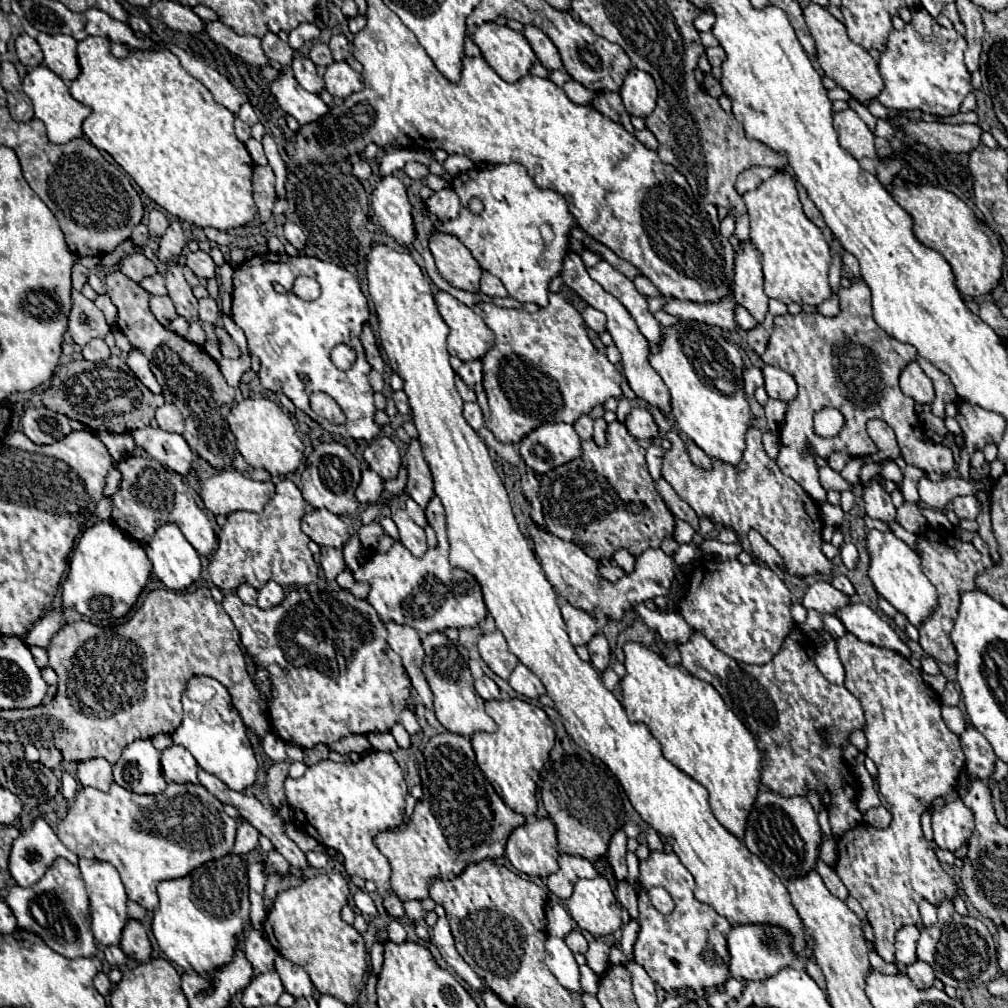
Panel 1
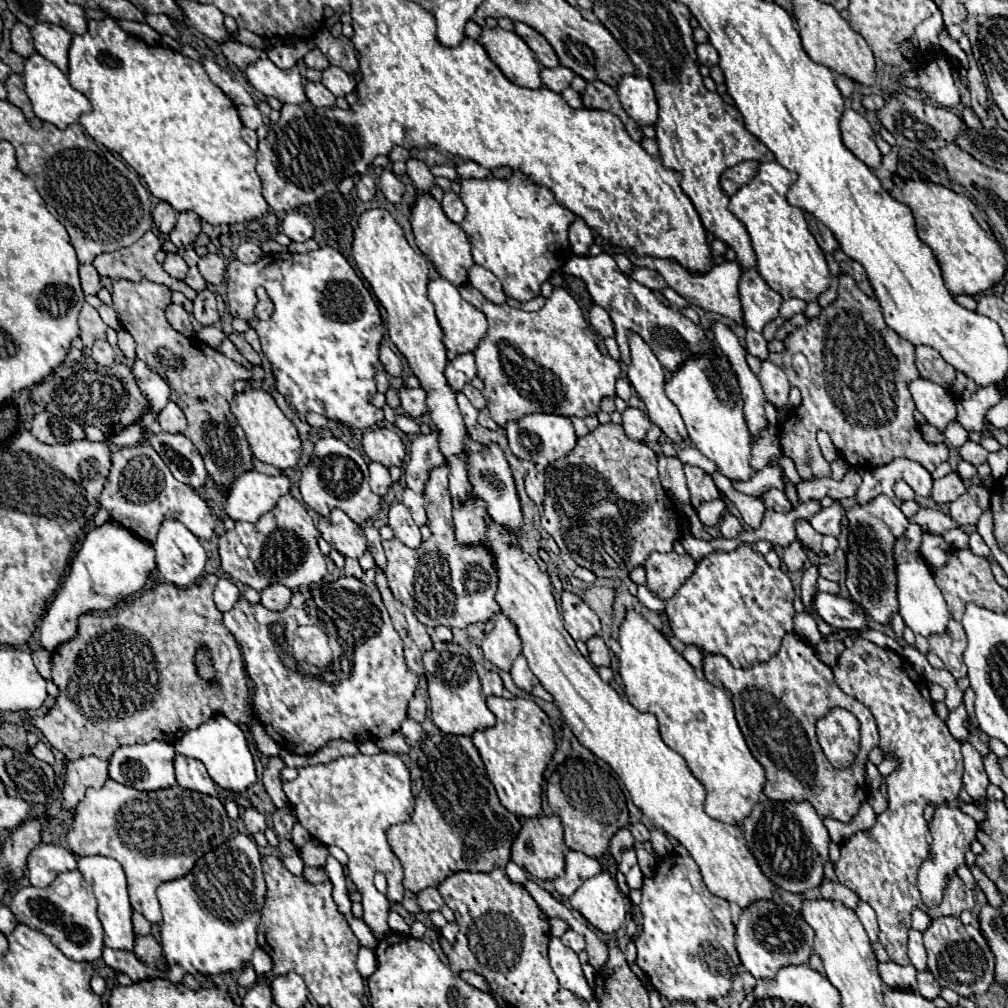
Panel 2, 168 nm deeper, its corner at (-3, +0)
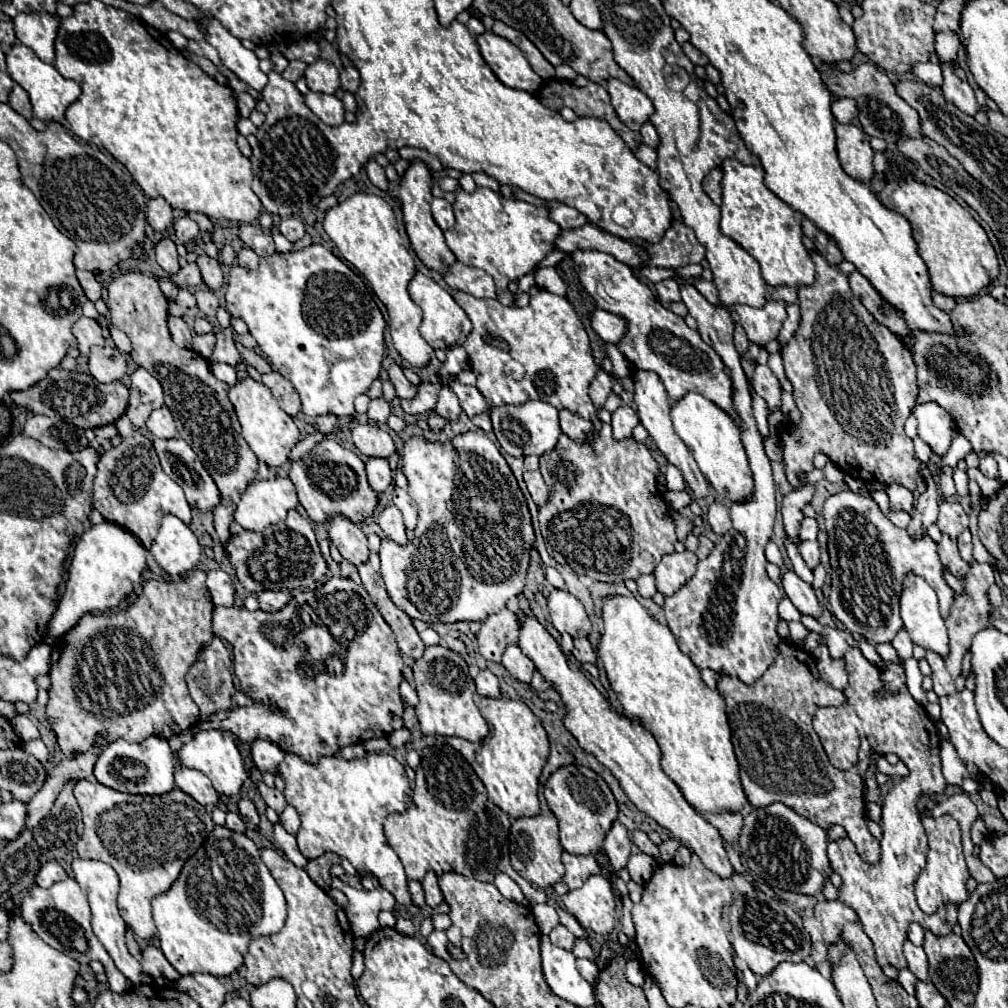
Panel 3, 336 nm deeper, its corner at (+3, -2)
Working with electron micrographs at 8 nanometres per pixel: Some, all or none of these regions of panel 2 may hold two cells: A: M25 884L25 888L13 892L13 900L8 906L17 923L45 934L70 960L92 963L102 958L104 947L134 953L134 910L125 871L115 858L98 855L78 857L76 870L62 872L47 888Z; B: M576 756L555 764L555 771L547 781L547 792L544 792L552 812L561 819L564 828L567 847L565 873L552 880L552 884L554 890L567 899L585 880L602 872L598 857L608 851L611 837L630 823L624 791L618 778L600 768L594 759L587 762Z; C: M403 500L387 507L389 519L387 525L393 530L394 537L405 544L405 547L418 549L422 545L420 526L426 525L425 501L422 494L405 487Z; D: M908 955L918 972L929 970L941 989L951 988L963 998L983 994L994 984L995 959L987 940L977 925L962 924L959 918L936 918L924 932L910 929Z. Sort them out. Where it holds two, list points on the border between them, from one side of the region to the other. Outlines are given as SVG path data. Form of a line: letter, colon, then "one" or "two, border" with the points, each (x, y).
A: two, border (76, 868), (92, 890), (96, 900), (96, 913), (103, 930), (104, 946)
B: two, border (567, 849), (582, 851), (597, 859)
C: two, border (402, 501), (412, 520), (419, 527)
D: two, border (922, 932), (921, 936), (927, 955), (928, 969)

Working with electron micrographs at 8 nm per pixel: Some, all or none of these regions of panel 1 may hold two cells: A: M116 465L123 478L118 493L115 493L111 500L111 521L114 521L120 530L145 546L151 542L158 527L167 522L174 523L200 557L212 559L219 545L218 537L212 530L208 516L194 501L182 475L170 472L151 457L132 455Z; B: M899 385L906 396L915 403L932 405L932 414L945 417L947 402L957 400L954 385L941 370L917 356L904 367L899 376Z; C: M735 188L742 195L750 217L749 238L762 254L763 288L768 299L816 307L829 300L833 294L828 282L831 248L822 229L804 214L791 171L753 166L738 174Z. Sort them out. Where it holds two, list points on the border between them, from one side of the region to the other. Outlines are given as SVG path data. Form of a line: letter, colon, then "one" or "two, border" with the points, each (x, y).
A: one
B: two, border (915, 358), (933, 385), (934, 398), (931, 402)
C: two, border (778, 172), (760, 183), (742, 195)

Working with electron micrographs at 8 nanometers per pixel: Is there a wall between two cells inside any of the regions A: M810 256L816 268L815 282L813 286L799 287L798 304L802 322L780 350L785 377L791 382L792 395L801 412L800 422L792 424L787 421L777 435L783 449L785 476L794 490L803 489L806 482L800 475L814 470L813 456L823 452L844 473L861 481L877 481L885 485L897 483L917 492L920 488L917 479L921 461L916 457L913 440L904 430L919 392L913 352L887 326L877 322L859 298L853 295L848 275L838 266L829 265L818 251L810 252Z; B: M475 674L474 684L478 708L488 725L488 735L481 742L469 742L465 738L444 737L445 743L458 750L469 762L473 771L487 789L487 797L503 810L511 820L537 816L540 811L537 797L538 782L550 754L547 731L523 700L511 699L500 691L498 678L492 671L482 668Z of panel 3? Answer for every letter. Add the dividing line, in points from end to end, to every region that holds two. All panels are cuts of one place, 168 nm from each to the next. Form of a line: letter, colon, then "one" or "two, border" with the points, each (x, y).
A: one
B: two, border (504, 695), (499, 697), (480, 696), (477, 698)

